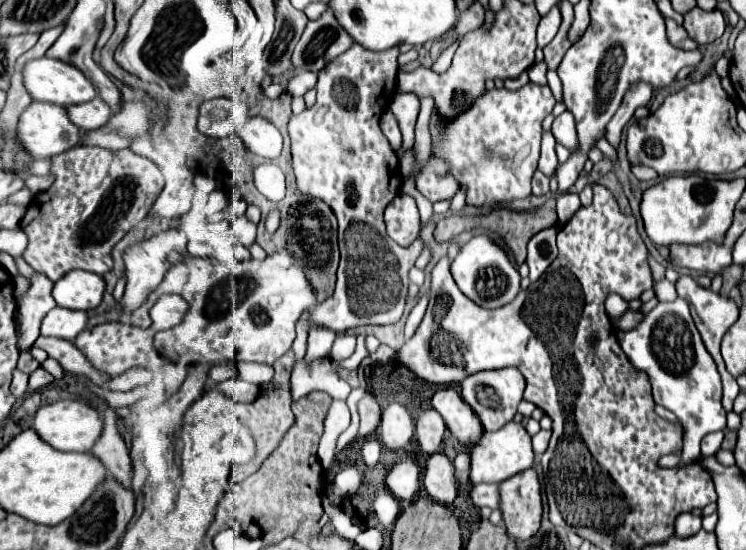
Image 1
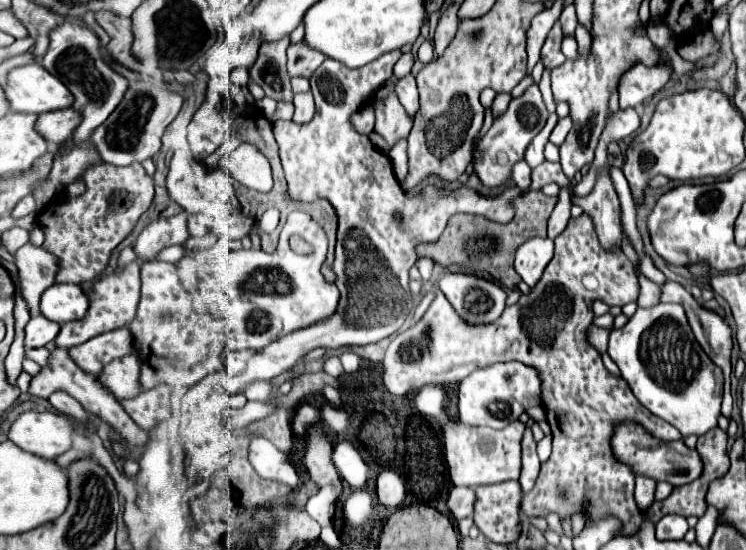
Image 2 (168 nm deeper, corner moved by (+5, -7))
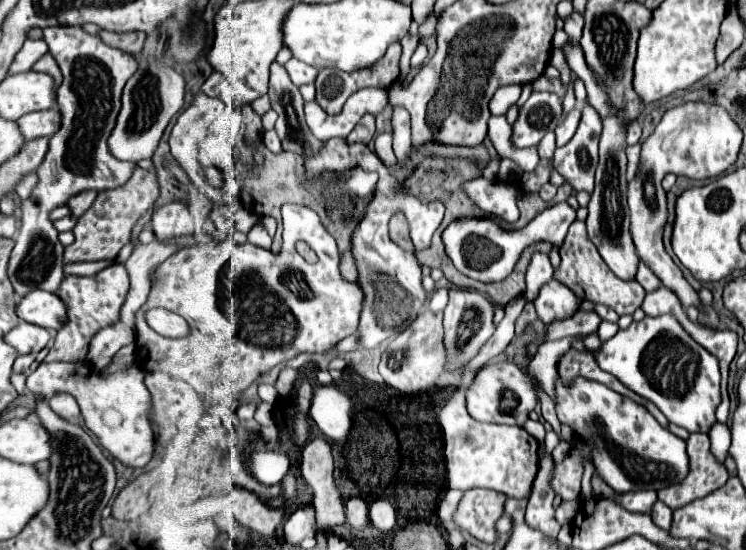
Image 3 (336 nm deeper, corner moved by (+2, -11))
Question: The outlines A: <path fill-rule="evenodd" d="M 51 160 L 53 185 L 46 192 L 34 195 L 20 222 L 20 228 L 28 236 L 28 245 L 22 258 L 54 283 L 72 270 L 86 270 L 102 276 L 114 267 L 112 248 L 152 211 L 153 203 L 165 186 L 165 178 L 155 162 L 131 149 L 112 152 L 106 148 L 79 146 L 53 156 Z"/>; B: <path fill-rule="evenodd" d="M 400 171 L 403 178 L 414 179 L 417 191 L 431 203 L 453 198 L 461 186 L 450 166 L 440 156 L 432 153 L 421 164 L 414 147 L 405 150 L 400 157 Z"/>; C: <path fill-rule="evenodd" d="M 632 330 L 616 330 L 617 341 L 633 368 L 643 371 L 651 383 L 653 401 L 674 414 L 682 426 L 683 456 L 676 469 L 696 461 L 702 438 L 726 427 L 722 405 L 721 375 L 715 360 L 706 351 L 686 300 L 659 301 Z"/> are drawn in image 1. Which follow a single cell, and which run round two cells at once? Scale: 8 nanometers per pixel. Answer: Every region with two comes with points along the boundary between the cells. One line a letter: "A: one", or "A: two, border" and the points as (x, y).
A: one
B: one
C: one

